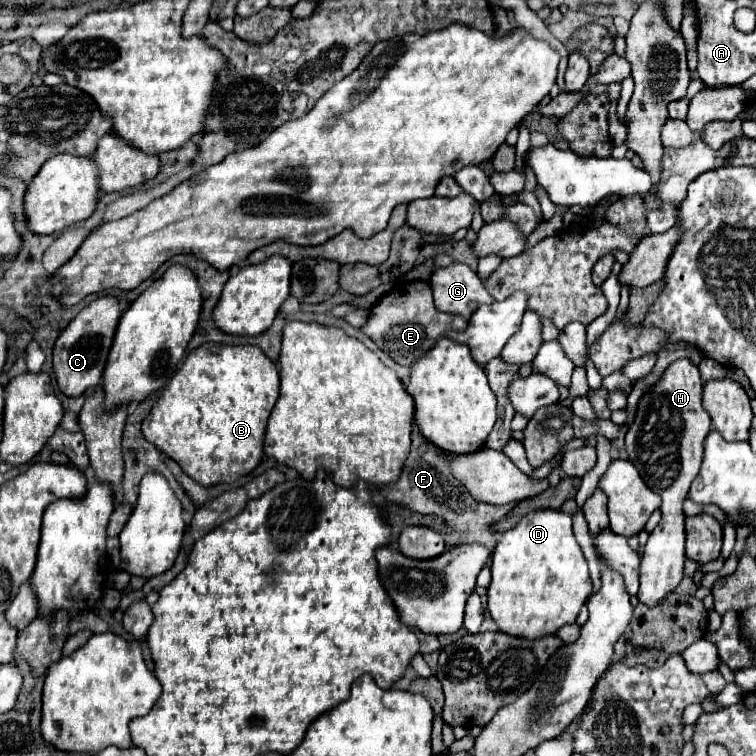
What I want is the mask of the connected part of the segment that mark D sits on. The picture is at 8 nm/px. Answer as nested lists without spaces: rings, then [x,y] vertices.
[[[536,509],[526,513],[498,541],[492,553],[492,583],[488,587],[488,611],[500,631],[516,637],[538,639],[556,633],[562,625],[574,623],[582,605],[592,595],[592,579],[586,557],[572,529],[572,515],[560,509]]]

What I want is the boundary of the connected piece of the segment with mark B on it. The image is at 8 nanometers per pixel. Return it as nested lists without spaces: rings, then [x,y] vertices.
[[[206,343],[194,351],[188,353],[188,357],[184,359],[182,367],[176,371],[176,375],[168,381],[168,387],[160,393],[160,397],[156,399],[154,407],[150,409],[148,417],[142,421],[142,433],[144,437],[156,445],[160,451],[164,451],[170,459],[174,459],[196,483],[208,487],[208,485],[216,485],[216,483],[232,483],[236,481],[240,475],[250,473],[262,459],[262,445],[264,445],[264,431],[266,431],[266,423],[270,417],[270,411],[278,399],[278,369],[276,365],[264,355],[264,351],[256,345],[222,345],[222,343]]]

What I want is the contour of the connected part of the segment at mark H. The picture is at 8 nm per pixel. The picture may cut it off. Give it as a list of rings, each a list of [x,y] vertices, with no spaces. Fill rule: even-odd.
[[[688,359],[672,361],[662,373],[660,381],[652,385],[640,399],[636,419],[626,433],[628,459],[636,465],[644,483],[662,497],[662,521],[650,533],[642,555],[640,567],[640,591],[638,599],[646,605],[660,603],[670,591],[674,591],[684,575],[684,511],[682,503],[688,497],[690,483],[700,471],[702,445],[712,431],[712,419],[702,407],[702,379],[698,367]]]

